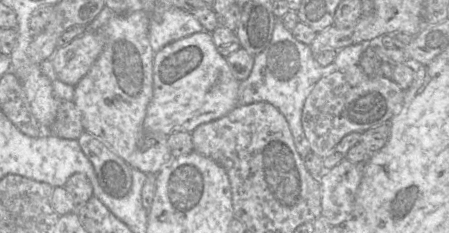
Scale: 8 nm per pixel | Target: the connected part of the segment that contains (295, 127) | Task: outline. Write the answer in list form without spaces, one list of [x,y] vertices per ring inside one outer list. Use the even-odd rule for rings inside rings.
[[[277,19],[268,47],[254,56],[254,65],[249,77],[239,84],[238,105],[269,102],[276,107],[286,118],[296,149],[303,159],[311,153],[310,143],[302,127],[302,111],[306,98],[321,78],[358,65],[363,52],[375,45],[382,45],[380,38],[346,46],[338,51],[337,57],[330,65],[322,66],[313,56],[310,46],[296,40],[291,31],[284,27],[282,20]]]

